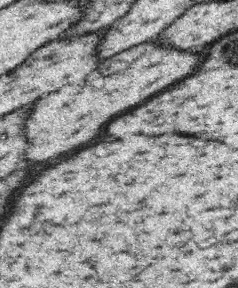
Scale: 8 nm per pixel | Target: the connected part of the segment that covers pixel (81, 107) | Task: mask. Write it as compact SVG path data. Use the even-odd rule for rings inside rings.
M151 41L101 60L97 68L87 76L85 84L65 85L61 90L43 95L31 104L27 122L23 126L29 148L21 158L25 162L43 162L89 142L115 116L123 114L129 108L135 108L175 80L189 76L197 68L199 56L202 56L201 49L179 51L161 47Z

